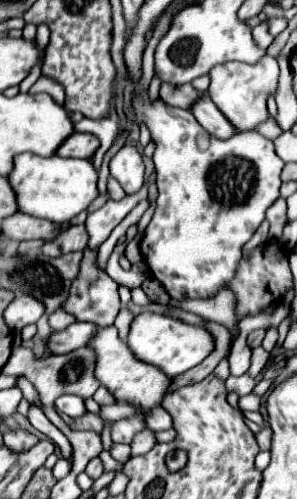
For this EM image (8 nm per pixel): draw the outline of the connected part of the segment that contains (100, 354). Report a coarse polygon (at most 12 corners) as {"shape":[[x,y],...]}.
{"shape":[[101,328],[97,380],[137,408],[161,406],[171,378]]}

